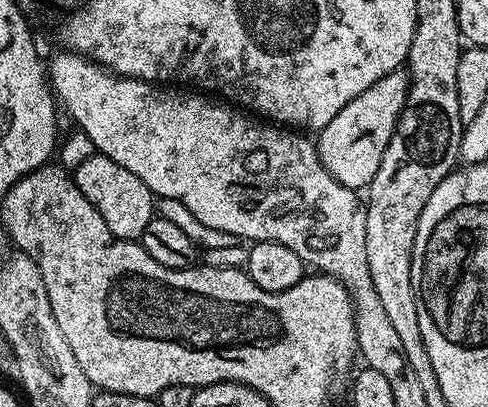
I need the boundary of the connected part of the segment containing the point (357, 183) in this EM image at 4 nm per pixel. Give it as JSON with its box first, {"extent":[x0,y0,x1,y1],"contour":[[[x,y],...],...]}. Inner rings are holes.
{"extent":[315,69,409,192],"contour":[[[403,69],[382,76],[382,80],[366,88],[362,96],[354,96],[354,100],[350,100],[350,104],[346,104],[346,108],[326,124],[326,128],[319,130],[315,139],[316,151],[326,172],[330,172],[338,184],[360,192],[372,183],[408,99],[409,81]]]}

